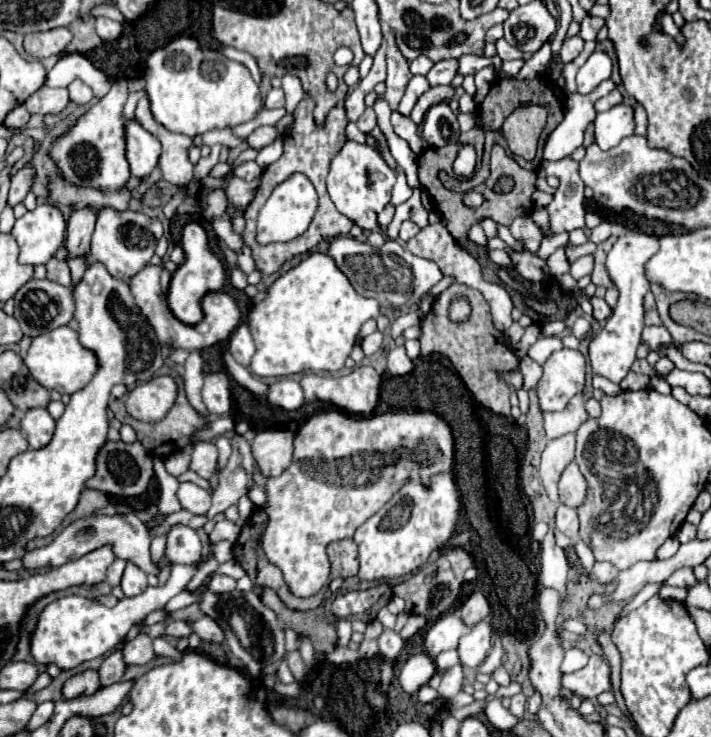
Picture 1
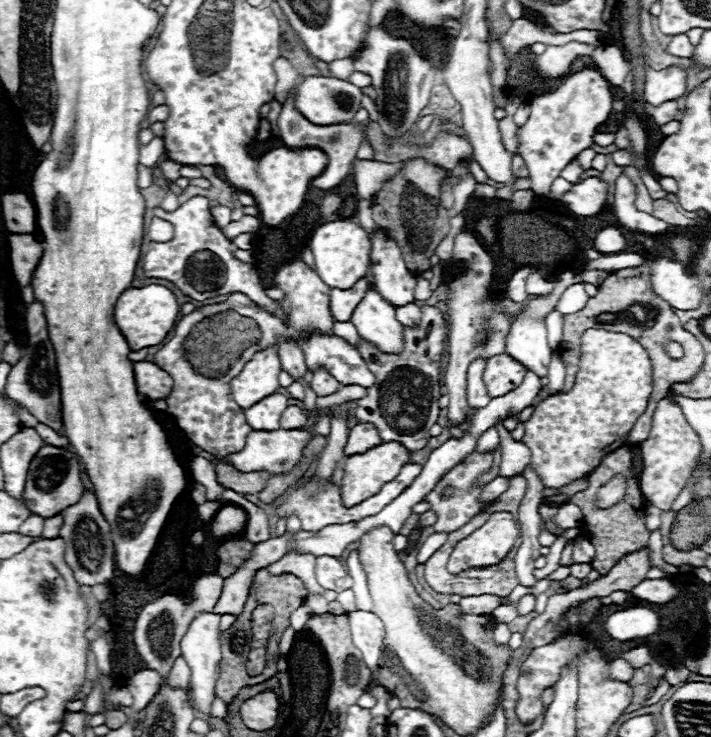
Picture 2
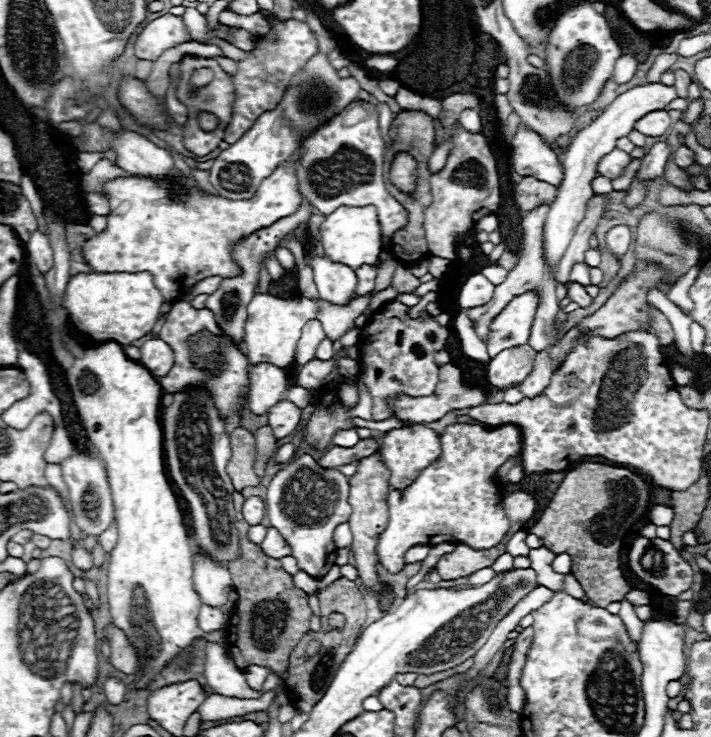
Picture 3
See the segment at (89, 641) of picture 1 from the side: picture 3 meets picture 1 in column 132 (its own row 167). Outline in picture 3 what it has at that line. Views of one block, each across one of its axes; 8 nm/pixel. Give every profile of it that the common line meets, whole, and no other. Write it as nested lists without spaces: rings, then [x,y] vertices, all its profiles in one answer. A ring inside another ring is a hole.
[[[614,148],[612,152],[608,152],[606,156],[600,158],[596,170],[598,170],[600,176],[612,180],[612,178],[620,176],[620,172],[622,172],[628,164],[630,164],[630,154],[626,154],[626,152],[622,152],[622,150]]]

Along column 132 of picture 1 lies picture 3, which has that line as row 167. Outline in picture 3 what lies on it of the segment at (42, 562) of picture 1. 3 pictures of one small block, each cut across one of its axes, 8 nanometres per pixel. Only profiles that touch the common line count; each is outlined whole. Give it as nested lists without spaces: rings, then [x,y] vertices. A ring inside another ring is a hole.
[[[520,126],[514,138],[506,138],[510,148],[510,162],[522,176],[534,176],[536,180],[560,186],[564,178],[562,162],[542,138],[526,126]]]

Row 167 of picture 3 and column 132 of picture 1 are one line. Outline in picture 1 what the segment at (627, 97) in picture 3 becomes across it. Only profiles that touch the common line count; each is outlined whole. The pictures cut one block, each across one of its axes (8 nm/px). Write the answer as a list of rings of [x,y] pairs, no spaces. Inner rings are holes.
[[[128,562],[120,586],[122,586],[122,590],[124,590],[124,596],[128,596],[128,598],[130,598],[130,596],[138,596],[138,594],[142,594],[142,592],[148,588],[146,572],[142,572],[136,564]]]

